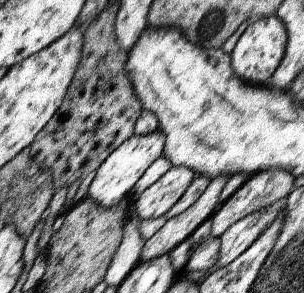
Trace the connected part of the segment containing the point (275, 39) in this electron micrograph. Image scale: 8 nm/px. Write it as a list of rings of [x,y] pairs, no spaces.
[[[278,16],[258,19],[244,30],[244,34],[240,36],[234,50],[229,54],[234,74],[250,86],[266,86],[270,76],[280,66],[280,60],[284,58],[287,41],[286,28]]]

